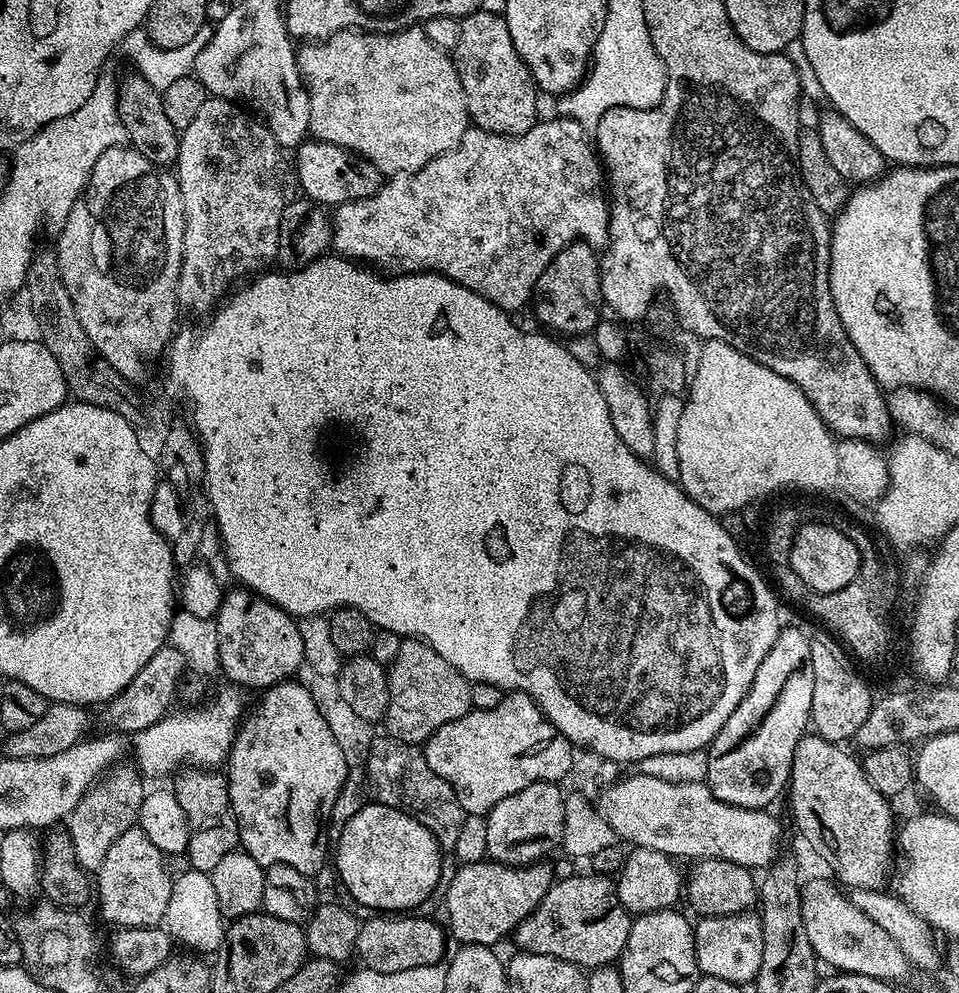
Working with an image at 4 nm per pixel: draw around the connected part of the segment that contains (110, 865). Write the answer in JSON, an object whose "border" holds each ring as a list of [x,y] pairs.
{"border":[[[137,826],[126,830],[110,847],[100,868],[94,872],[94,896],[97,901],[100,899],[101,914],[110,923],[116,924],[117,929],[155,928],[163,921],[174,879],[173,873],[168,873],[164,861],[166,861],[165,854],[160,852],[157,846],[154,846],[154,843],[150,842],[143,833],[143,830]]]}

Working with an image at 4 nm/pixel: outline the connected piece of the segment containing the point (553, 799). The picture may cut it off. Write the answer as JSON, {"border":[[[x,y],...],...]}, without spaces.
{"border":[[[534,782],[510,798],[502,798],[486,816],[486,846],[488,856],[497,864],[523,866],[548,858],[561,847],[564,838],[564,798],[556,782]]]}

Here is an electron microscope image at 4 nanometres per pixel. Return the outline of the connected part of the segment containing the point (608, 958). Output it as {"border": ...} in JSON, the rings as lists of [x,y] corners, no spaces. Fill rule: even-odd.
{"border":[[[587,874],[557,879],[542,902],[516,927],[516,948],[530,954],[546,954],[593,970],[619,961],[633,917],[622,906],[615,883],[609,877]]]}

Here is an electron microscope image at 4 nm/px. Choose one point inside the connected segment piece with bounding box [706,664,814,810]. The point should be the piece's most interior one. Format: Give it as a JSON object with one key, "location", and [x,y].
{"location":[740,780]}

